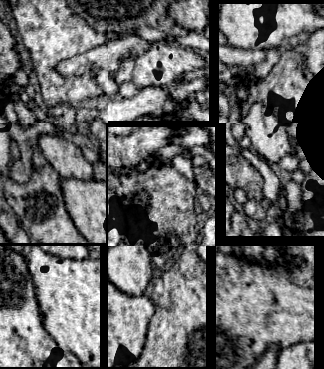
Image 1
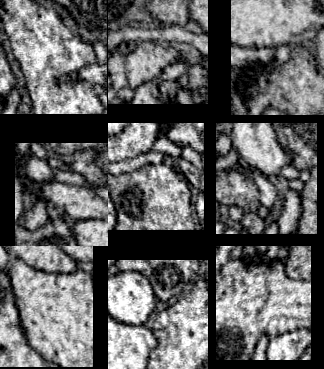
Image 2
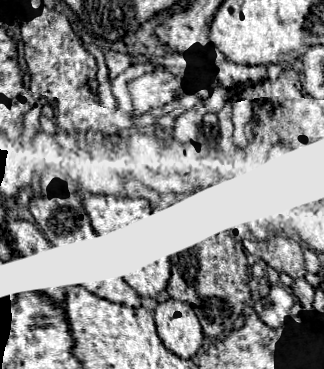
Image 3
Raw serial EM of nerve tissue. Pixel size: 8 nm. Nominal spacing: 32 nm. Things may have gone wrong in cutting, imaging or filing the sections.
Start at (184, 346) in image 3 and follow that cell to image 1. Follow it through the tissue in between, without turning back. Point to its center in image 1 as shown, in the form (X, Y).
(130, 266)

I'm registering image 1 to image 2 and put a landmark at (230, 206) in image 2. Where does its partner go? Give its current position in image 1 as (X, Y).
(236, 189)

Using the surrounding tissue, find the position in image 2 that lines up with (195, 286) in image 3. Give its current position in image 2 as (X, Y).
(142, 224)

